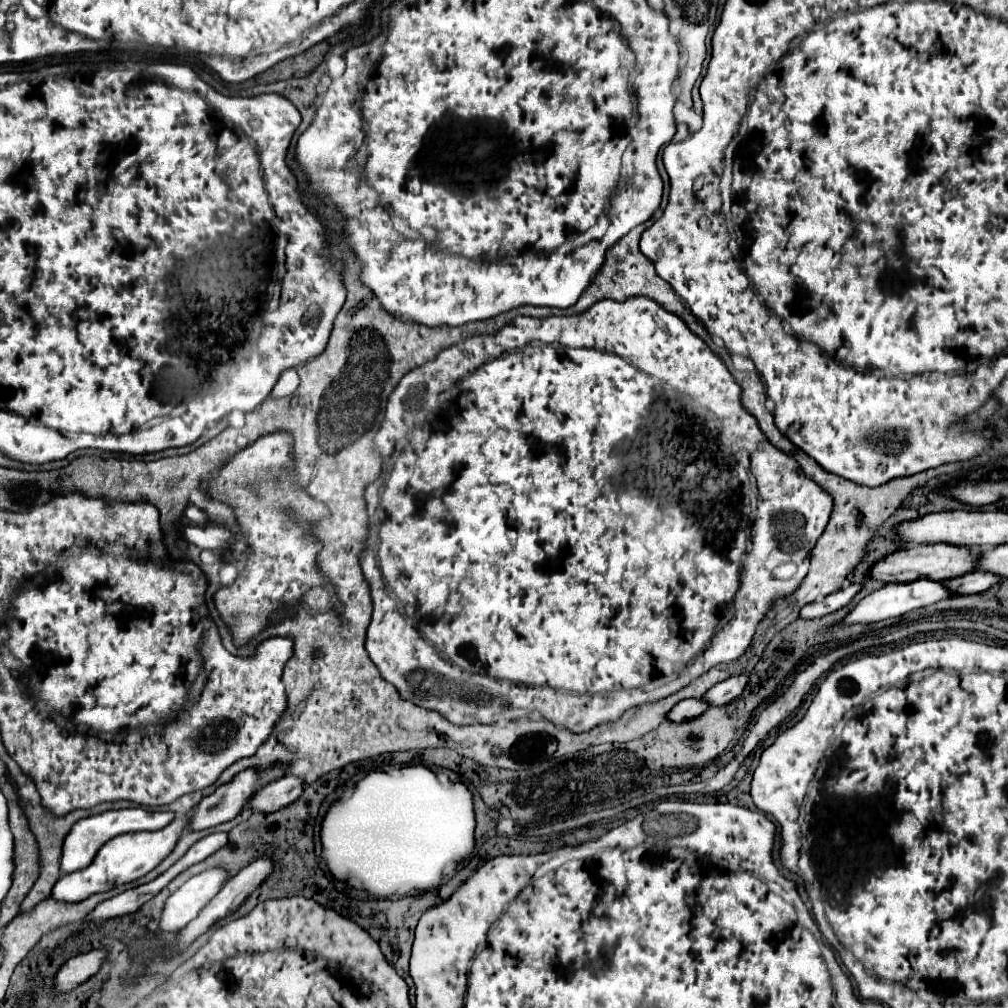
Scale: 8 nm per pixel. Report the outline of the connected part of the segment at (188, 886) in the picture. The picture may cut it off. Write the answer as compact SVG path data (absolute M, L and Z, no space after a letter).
M217 867L191 877L181 889L177 889L167 899L167 905L161 915L163 931L183 929L223 889L223 883L227 881L229 881L229 873Z

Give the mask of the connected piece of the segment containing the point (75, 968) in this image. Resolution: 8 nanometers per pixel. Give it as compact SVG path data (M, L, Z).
M103 947L69 959L55 977L57 979L55 991L63 993L63 991L71 991L73 987L81 985L83 981L87 981L91 975L99 971L99 967L103 965L103 959L107 959L107 951L103 951Z

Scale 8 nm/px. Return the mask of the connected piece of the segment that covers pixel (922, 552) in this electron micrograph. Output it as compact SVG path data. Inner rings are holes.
M947 543L913 545L911 549L903 547L899 551L885 555L883 559L879 559L871 567L869 575L871 575L871 579L883 581L883 583L909 583L909 581L917 581L917 579L941 581L941 579L951 579L951 577L959 577L969 571L975 571L977 559L979 559L979 553L971 551L967 547L955 547L955 545L947 545Z

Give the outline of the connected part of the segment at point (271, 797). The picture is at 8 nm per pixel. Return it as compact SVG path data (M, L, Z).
M285 775L273 783L269 783L267 787L263 787L259 793L253 795L253 799L249 801L251 809L261 809L263 813L273 813L281 807L291 805L293 801L299 799L299 795L305 789L305 779L297 777L297 775Z

